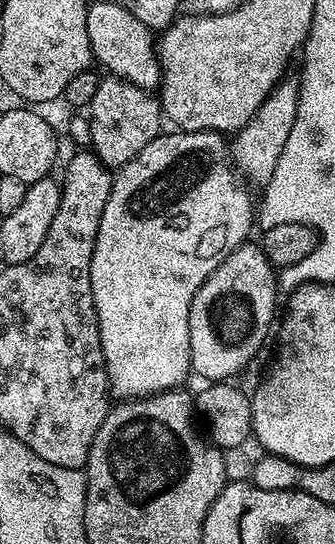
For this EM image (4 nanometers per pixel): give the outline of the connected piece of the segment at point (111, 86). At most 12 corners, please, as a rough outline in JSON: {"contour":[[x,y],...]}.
{"contour":[[110,74],[89,106],[109,170],[160,139],[160,101]]}

